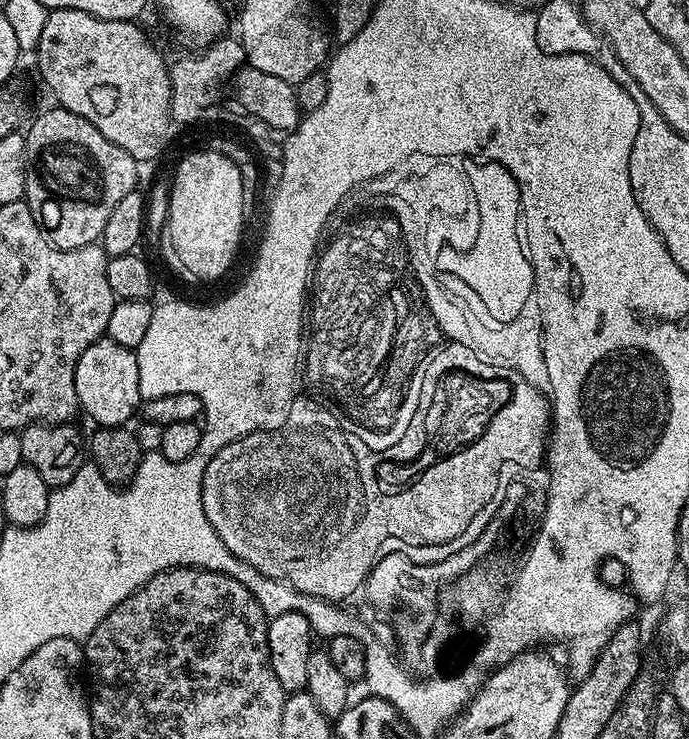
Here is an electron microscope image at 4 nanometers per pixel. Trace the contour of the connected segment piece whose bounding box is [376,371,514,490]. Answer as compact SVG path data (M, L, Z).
M464 371L442 376L431 391L432 398L422 414L426 434L430 437L426 446L413 462L379 461L376 476L380 486L386 490L407 487L430 466L472 444L485 432L494 414L508 404L513 391L513 385L504 384L500 378L480 378L478 374Z

